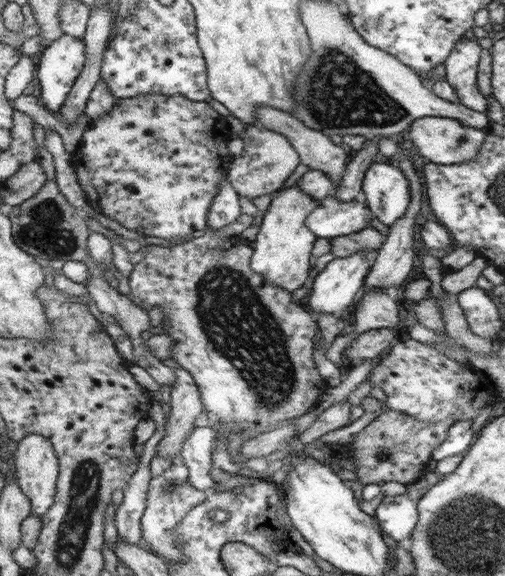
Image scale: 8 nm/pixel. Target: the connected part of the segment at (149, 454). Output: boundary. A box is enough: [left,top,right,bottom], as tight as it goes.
[115,401,165,544]

